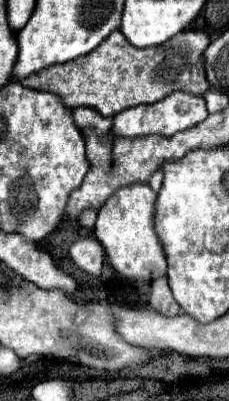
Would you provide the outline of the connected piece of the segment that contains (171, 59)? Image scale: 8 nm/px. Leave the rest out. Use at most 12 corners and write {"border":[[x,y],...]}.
{"border":[[114,31],[92,55],[20,83],[102,117],[192,81],[210,37],[182,31],[136,49]]}

